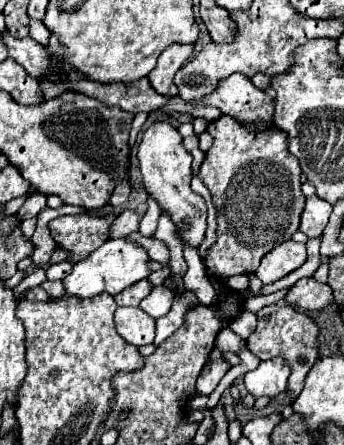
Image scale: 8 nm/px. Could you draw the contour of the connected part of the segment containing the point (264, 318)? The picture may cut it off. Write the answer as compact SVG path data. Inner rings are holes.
M285 304L265 306L255 316L257 316L257 328L247 338L247 348L261 360L269 360L277 356L287 360L287 364L291 366L291 382L289 382L287 392L291 396L297 396L303 388L303 380L307 372L317 360L317 344L319 344L317 324L311 318L307 318L303 312L297 312L293 306L285 306Z

